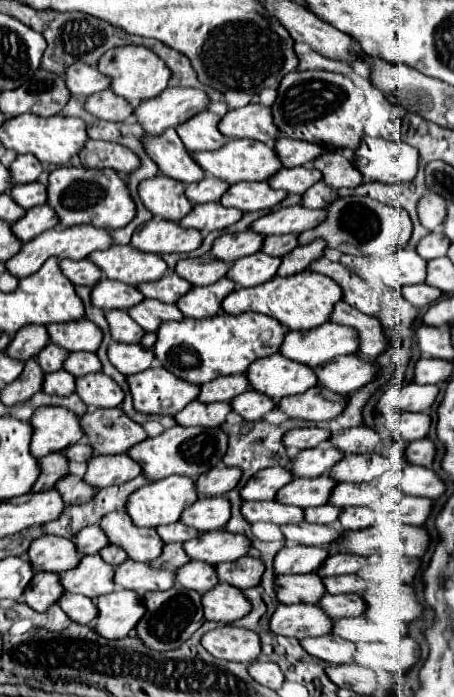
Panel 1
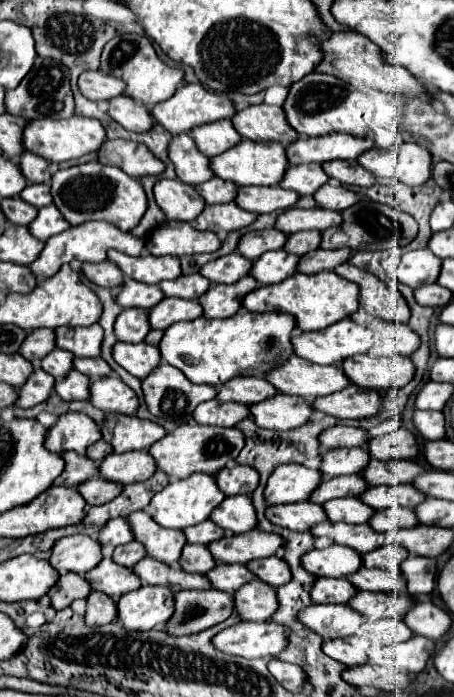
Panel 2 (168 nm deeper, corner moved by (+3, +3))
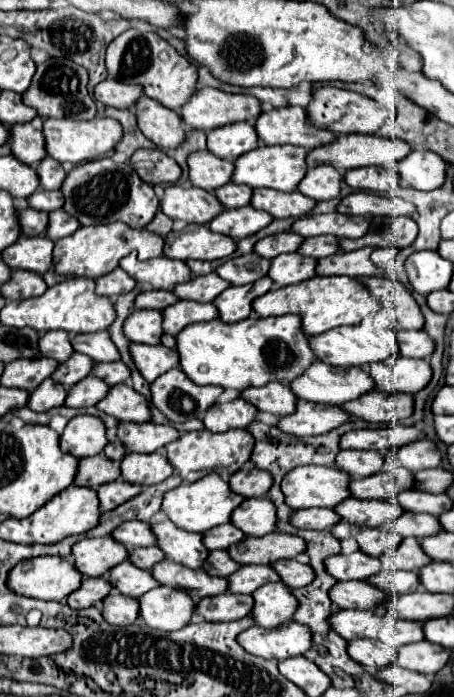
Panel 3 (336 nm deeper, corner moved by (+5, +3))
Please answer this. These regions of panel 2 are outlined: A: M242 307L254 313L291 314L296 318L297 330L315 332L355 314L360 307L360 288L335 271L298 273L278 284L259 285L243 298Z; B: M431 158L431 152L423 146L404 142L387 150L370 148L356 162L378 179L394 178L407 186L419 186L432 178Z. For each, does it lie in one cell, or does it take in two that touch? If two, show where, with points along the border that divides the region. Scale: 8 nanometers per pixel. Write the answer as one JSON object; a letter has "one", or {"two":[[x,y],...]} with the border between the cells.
{"A":"one","B":"one"}

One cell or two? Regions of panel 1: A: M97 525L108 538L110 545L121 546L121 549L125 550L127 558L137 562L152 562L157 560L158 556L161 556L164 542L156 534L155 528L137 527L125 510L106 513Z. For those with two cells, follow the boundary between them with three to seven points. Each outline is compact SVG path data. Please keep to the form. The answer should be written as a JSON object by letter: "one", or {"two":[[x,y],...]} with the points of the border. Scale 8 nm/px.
{"A":"one"}

